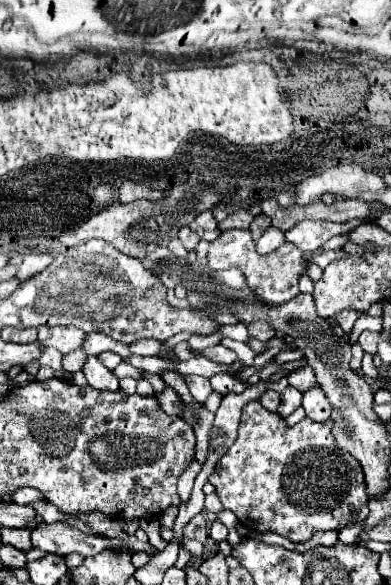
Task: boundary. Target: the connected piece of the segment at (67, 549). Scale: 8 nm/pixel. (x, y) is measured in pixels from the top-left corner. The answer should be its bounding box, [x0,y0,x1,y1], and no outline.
[32,523,110,557]

